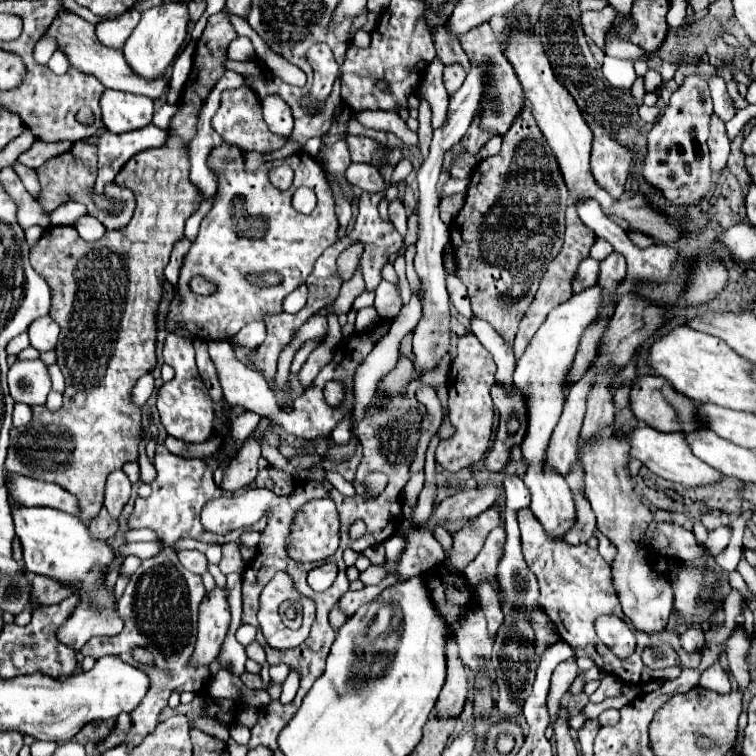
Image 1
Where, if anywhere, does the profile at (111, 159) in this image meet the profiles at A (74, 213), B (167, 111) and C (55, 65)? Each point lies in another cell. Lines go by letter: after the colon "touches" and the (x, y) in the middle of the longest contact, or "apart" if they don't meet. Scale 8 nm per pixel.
A: apart
B: touches (158, 126)
C: apart

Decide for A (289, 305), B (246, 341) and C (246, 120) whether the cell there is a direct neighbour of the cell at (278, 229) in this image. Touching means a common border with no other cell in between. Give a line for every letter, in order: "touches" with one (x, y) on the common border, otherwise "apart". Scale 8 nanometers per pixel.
A: touches (288, 294)
B: touches (247, 324)
C: touches (237, 144)

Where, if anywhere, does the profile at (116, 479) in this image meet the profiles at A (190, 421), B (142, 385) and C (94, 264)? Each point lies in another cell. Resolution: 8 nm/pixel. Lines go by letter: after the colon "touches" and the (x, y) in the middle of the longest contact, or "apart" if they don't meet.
A: apart
B: apart
C: touches (105, 484)

